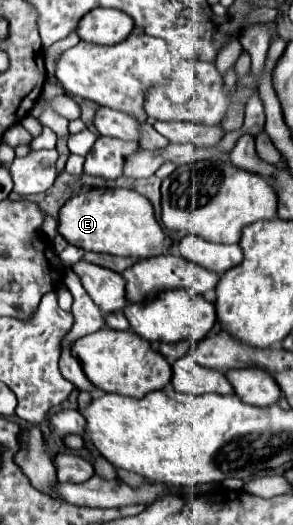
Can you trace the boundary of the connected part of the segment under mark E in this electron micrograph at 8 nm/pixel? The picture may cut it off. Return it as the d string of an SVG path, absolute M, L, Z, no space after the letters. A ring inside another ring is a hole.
M90 189L72 195L58 213L58 233L84 251L110 253L120 257L148 259L164 255L170 249L170 239L164 235L154 217L150 201L132 189Z

